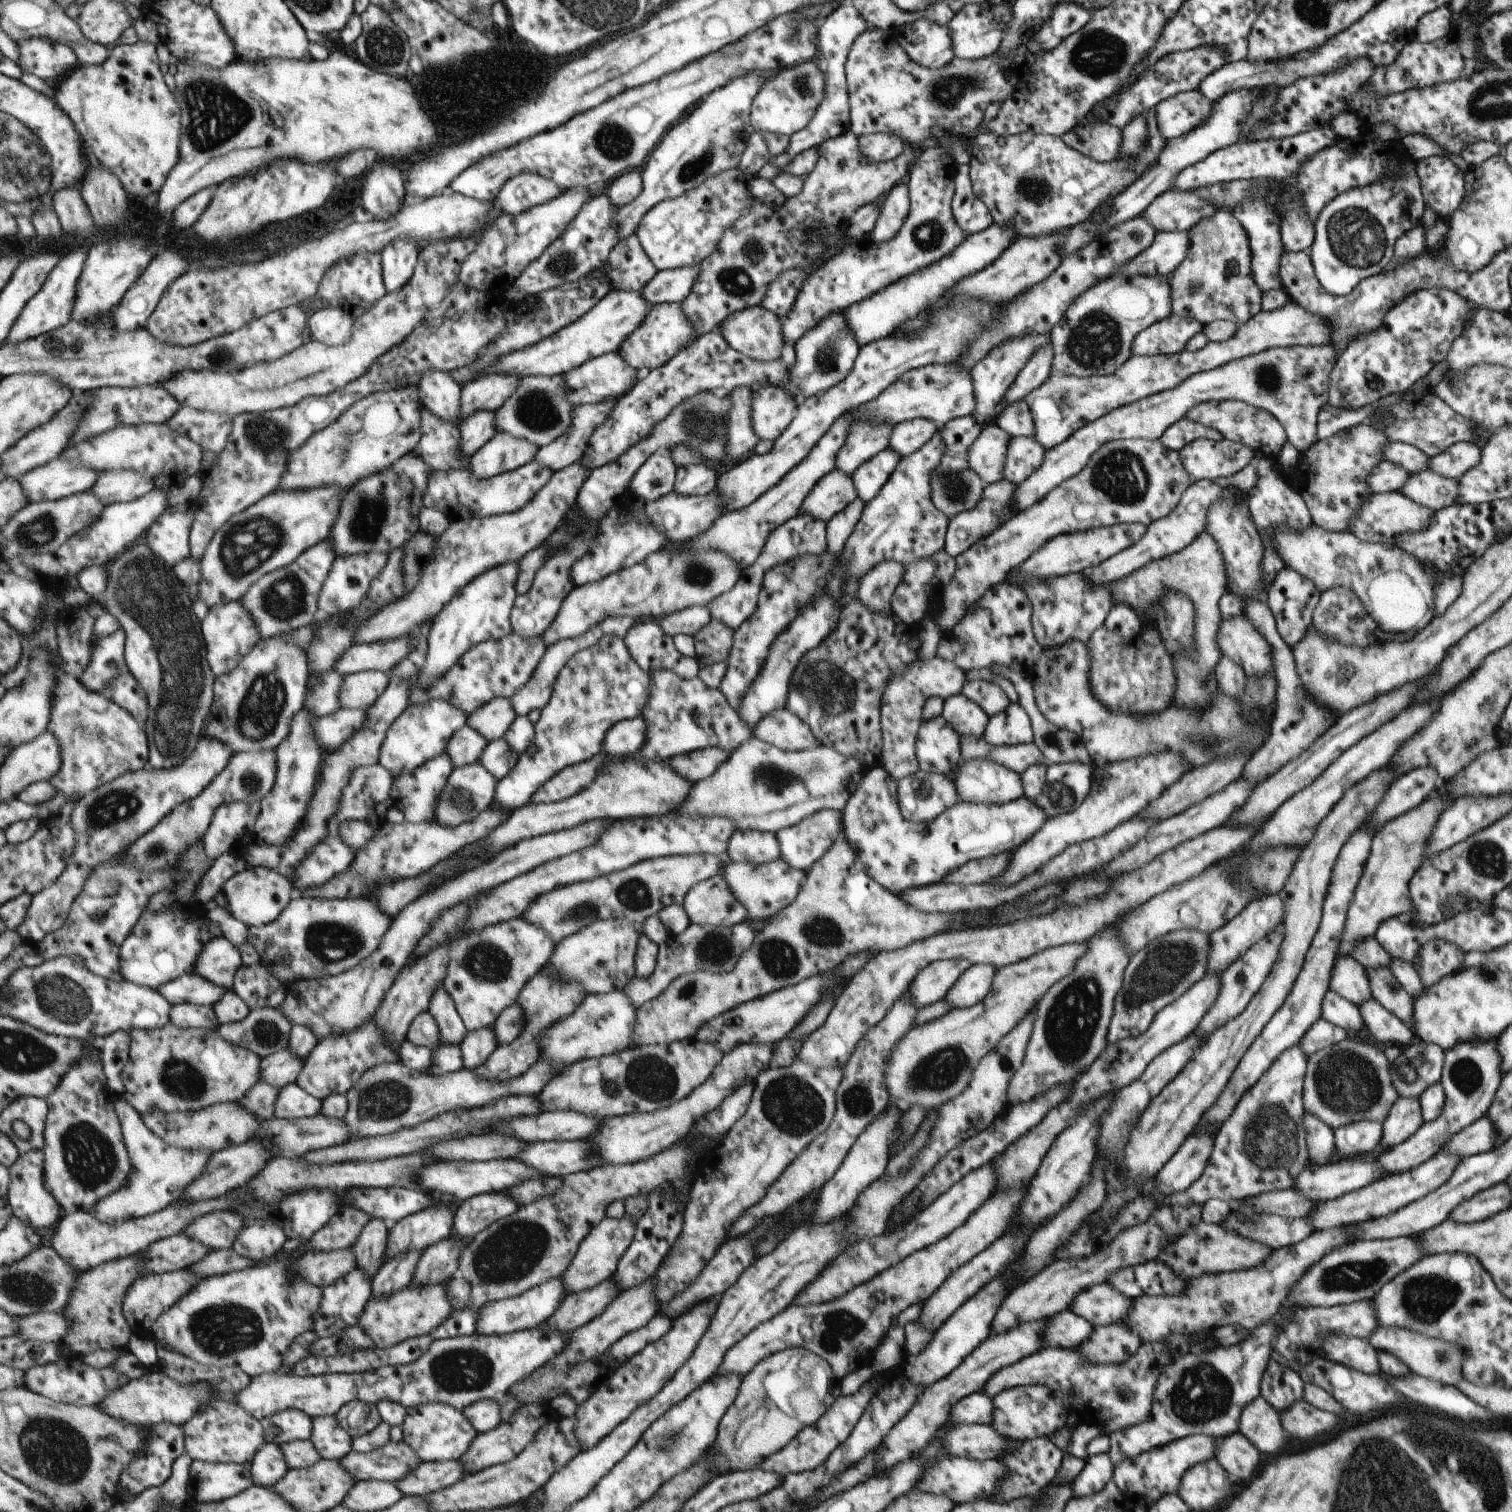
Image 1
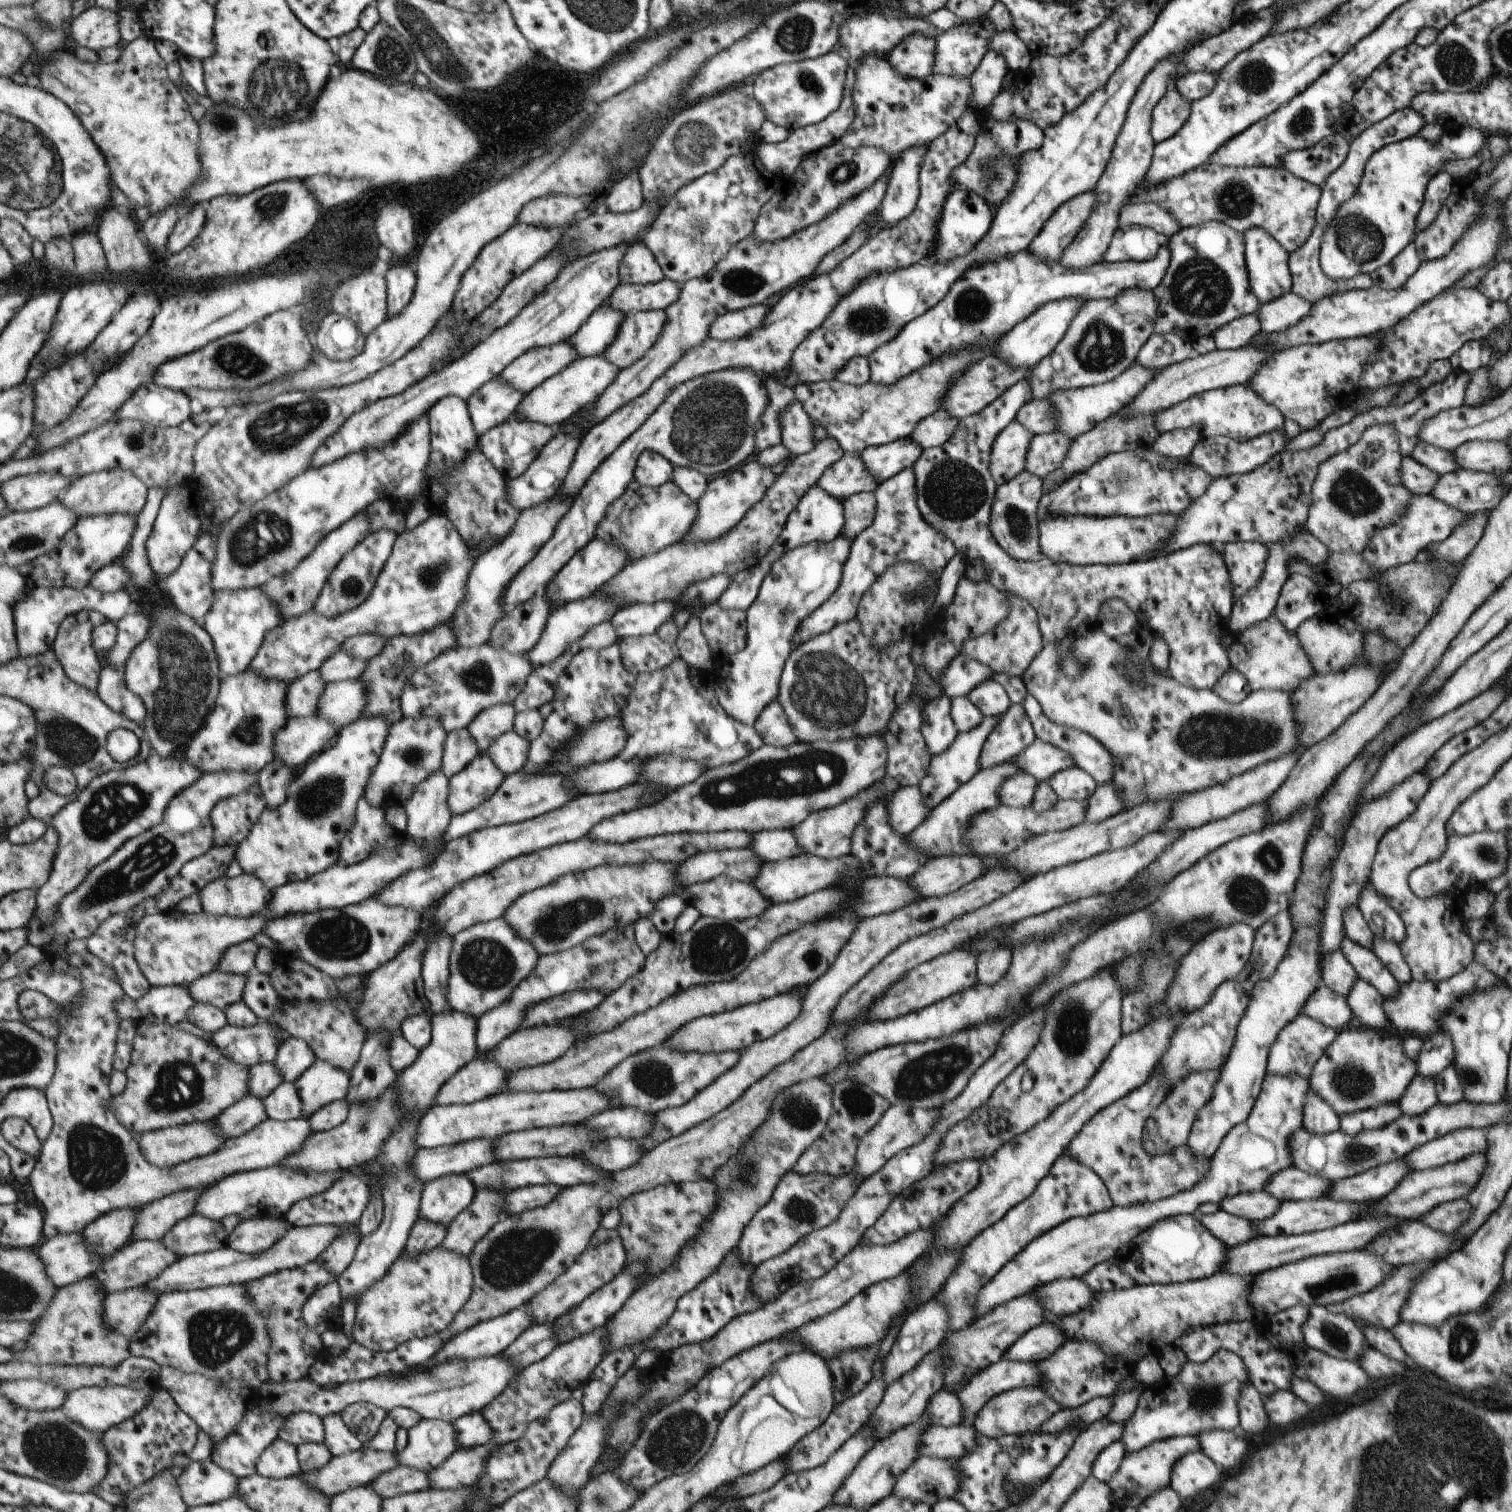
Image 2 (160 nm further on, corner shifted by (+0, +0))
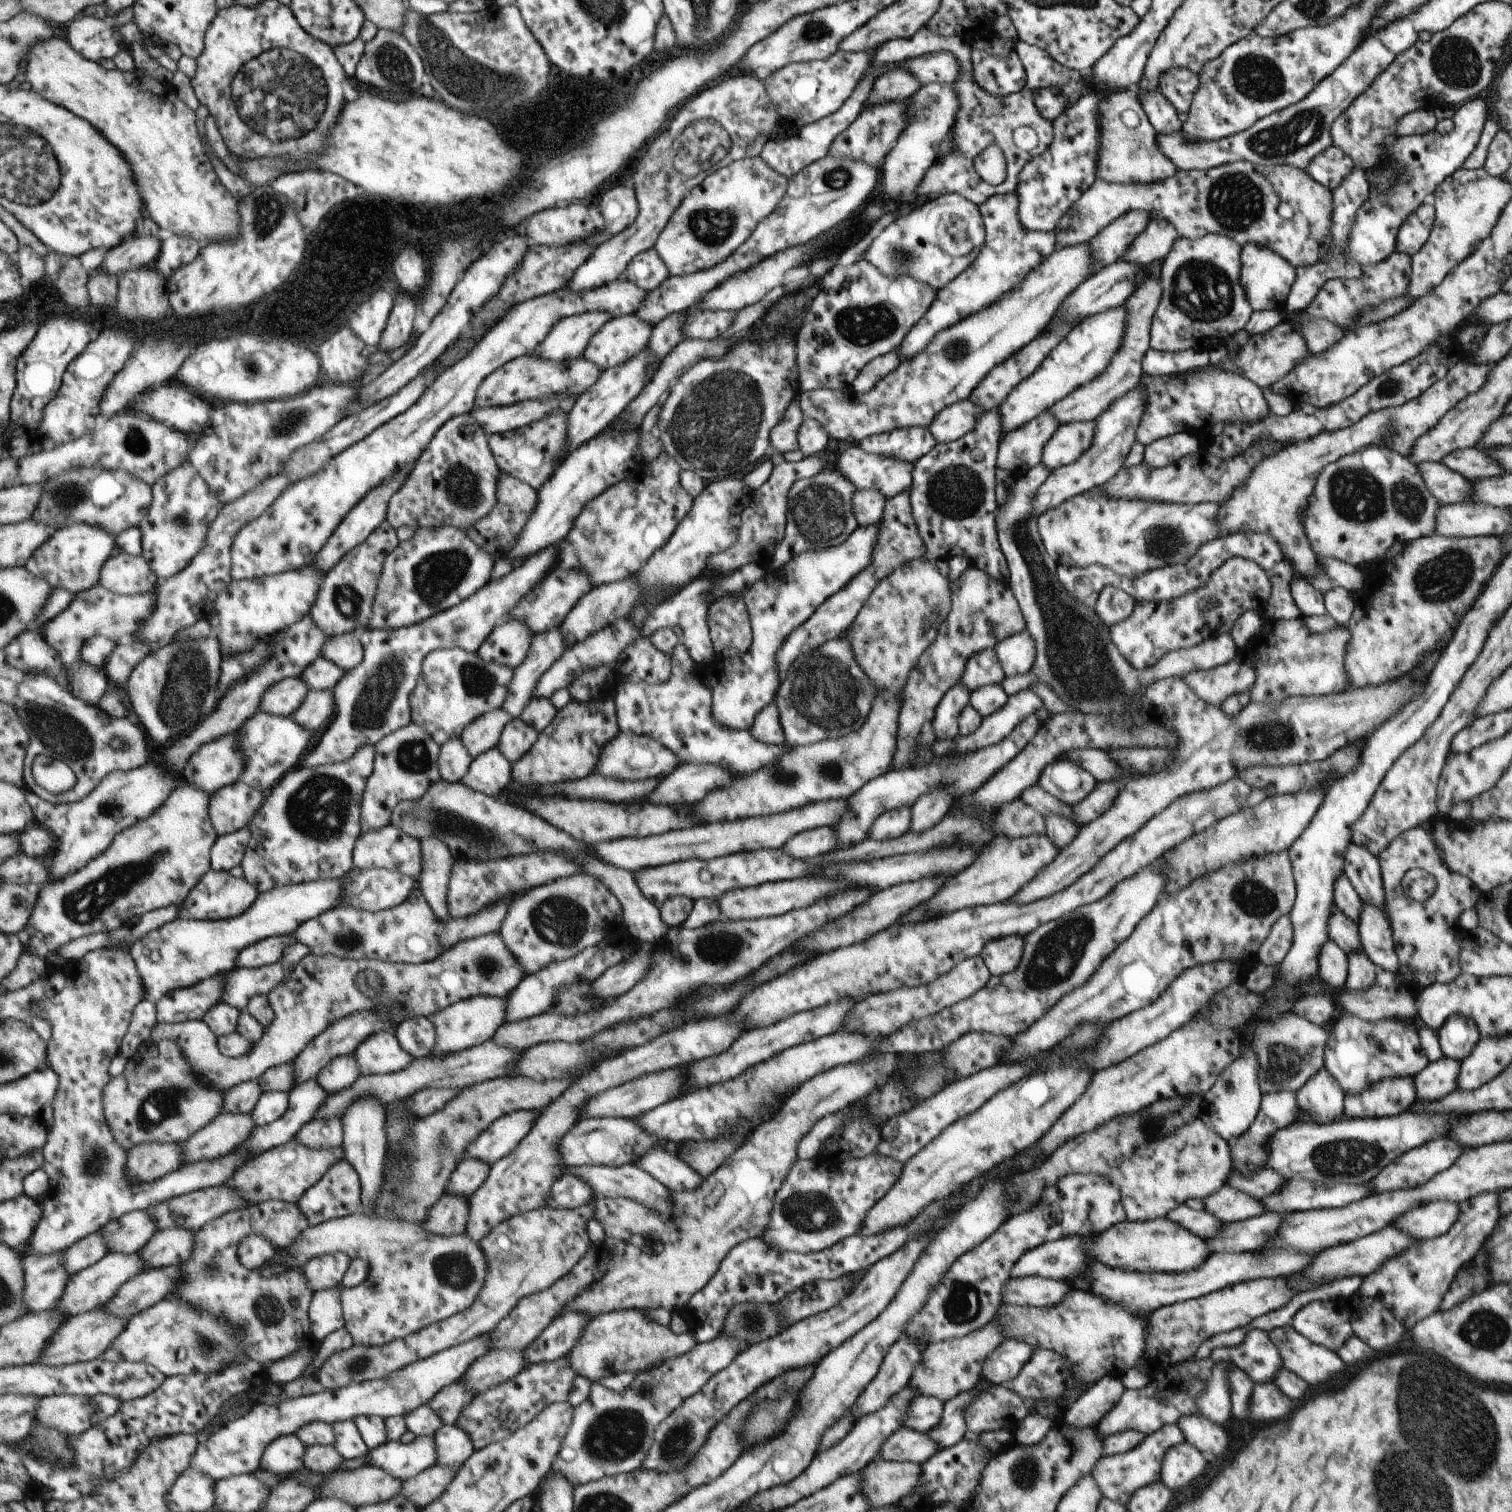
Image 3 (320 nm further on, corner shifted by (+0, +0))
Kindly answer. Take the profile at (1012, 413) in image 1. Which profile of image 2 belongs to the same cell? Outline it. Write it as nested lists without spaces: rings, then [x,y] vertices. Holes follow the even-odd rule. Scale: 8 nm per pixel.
[[[1030,399],[1016,412],[1015,420],[1035,435],[1058,430],[1049,399]]]

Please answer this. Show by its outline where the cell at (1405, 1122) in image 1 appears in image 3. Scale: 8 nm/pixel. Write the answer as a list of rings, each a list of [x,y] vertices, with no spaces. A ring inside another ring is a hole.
[[[1443,1057],[1435,1062],[1428,1062],[1427,1066],[1413,1077],[1414,1102],[1437,1102],[1456,1090],[1459,1064],[1457,1060]]]

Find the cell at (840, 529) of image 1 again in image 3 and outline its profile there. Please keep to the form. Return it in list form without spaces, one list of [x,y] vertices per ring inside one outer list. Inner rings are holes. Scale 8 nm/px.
[[[856,490],[851,498],[851,514],[858,527],[877,526],[881,521],[885,497],[877,490]]]

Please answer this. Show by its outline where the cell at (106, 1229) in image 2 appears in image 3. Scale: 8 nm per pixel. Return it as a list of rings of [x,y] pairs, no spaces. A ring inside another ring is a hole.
[[[99,1230],[85,1239],[79,1240],[65,1252],[65,1268],[69,1270],[69,1274],[75,1275],[77,1272],[97,1264],[109,1253],[111,1250],[105,1242],[105,1236]]]

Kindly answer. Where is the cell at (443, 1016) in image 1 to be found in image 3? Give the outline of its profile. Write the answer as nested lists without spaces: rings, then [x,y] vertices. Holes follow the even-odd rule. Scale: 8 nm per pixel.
[[[429,838],[419,842],[423,850],[423,874],[419,889],[425,894],[431,910],[439,920],[451,920],[447,896],[457,858],[449,850],[449,846],[443,844],[441,838]]]

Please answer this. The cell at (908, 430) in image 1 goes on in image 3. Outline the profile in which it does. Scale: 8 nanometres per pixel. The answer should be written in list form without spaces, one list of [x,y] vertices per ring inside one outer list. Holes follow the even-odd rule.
[[[959,400],[939,412],[931,420],[927,430],[933,436],[936,444],[949,443],[970,432],[975,425],[977,416],[981,416],[983,412],[985,412],[983,408],[979,406],[975,408],[975,404],[971,404],[970,400]]]

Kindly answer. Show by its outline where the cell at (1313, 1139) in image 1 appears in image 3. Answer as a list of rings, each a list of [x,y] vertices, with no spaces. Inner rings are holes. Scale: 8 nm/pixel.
[[[1321,1068],[1295,1092],[1298,1110],[1309,1116],[1311,1123],[1329,1124],[1342,1118],[1344,1094],[1339,1084]]]

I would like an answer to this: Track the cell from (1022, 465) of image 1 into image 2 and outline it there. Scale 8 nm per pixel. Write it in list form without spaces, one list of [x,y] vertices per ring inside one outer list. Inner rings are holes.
[[[1059,431],[1035,435],[1025,455],[1024,470],[1039,478],[1047,476],[1059,468],[1070,442],[1071,440]]]

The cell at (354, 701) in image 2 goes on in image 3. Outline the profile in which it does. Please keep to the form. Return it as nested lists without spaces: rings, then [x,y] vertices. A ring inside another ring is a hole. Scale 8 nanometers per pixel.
[[[310,690],[301,707],[291,718],[311,732],[323,732],[336,715],[335,690]]]

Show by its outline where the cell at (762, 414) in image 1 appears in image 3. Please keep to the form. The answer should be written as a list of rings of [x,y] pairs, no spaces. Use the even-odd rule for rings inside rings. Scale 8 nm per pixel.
[[[802,418],[797,428],[797,451],[804,457],[835,449],[831,439],[815,420]]]

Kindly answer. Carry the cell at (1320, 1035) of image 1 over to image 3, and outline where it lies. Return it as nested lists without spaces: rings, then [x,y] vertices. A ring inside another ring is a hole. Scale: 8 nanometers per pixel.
[[[1285,1012],[1273,1020],[1257,1024],[1251,1038],[1251,1048],[1259,1062],[1257,1084],[1261,1095],[1279,1090],[1296,1092],[1311,1076],[1315,1076],[1321,1070],[1328,1030],[1292,1012]]]

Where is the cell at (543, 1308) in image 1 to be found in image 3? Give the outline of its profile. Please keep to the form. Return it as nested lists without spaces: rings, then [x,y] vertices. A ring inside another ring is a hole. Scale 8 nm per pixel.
[[[487,1333],[485,1335],[479,1334],[468,1342],[459,1344],[459,1346],[447,1348],[447,1350],[436,1353],[430,1358],[413,1362],[413,1364],[405,1366],[401,1371],[393,1372],[390,1376],[383,1376],[383,1378],[367,1380],[366,1382],[355,1382],[355,1384],[349,1384],[349,1386],[333,1390],[333,1392],[317,1392],[316,1394],[309,1394],[309,1396],[293,1398],[293,1400],[285,1398],[279,1404],[265,1404],[263,1402],[255,1406],[249,1414],[221,1426],[209,1439],[201,1443],[196,1455],[193,1456],[191,1467],[217,1481],[233,1476],[252,1474],[261,1467],[263,1456],[272,1443],[282,1437],[295,1434],[299,1428],[304,1428],[311,1422],[319,1420],[333,1425],[343,1420],[354,1420],[357,1416],[376,1415],[387,1420],[389,1417],[408,1414],[421,1406],[429,1404],[429,1400],[433,1400],[433,1396],[437,1396],[443,1388],[460,1380],[465,1376],[465,1372],[469,1372],[472,1364],[490,1349],[491,1340],[489,1340]]]

